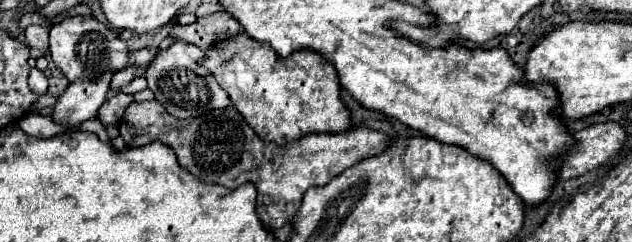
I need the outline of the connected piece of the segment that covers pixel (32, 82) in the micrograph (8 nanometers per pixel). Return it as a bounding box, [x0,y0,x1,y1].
[29,69,47,95]

